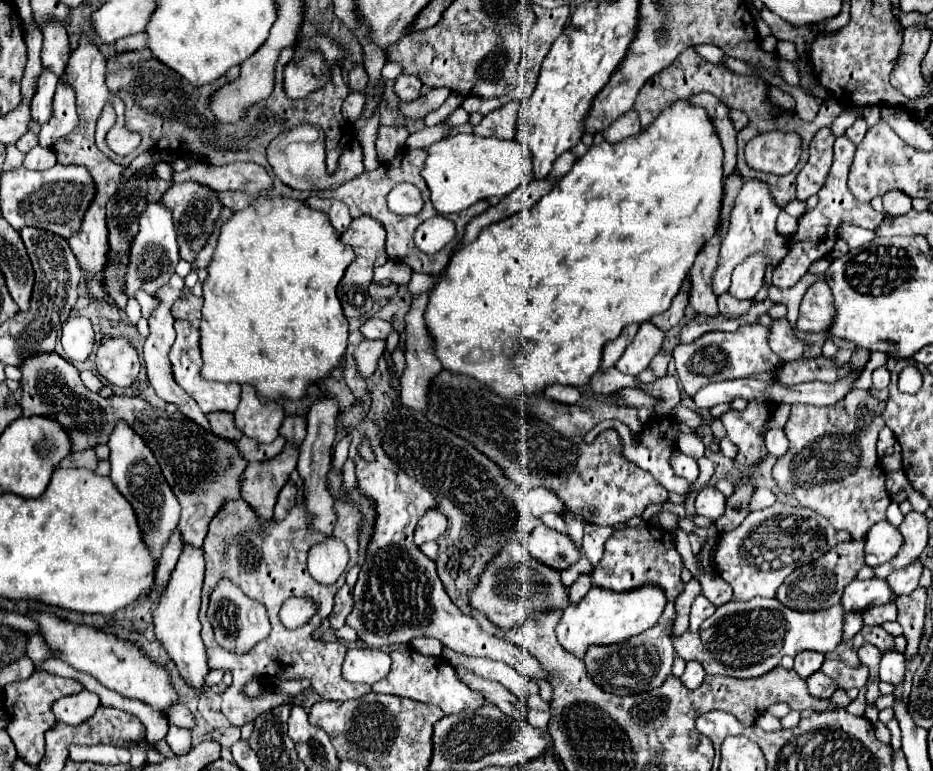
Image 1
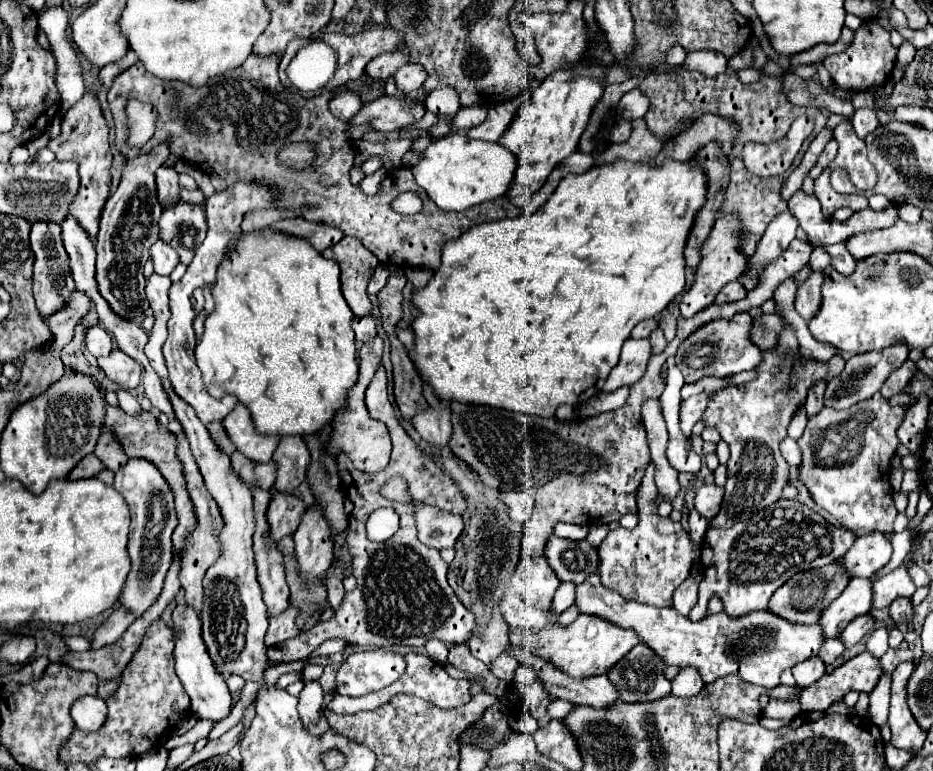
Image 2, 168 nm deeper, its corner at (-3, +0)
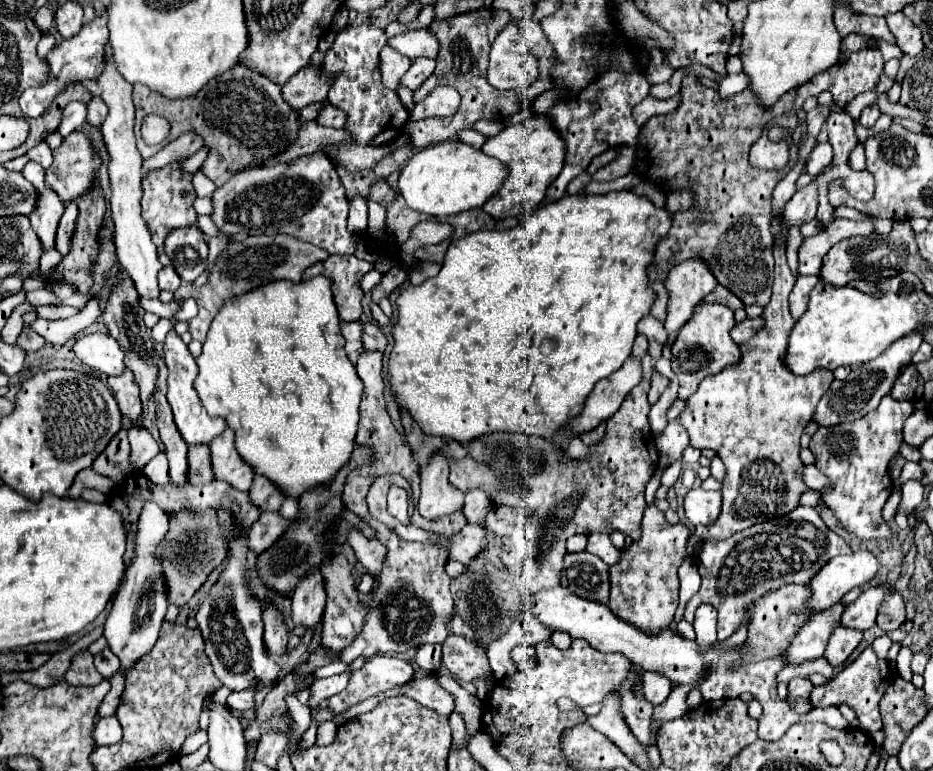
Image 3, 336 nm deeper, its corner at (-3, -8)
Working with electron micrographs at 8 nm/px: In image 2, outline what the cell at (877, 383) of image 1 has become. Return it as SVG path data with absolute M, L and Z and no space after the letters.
M906 360L900 368L896 368L896 372L892 372L888 376L888 380L884 382L884 386L880 388L880 394L884 398L890 398L894 394L900 394L902 388L908 384L908 380L914 376L914 370L916 370L916 364L910 362L910 360Z

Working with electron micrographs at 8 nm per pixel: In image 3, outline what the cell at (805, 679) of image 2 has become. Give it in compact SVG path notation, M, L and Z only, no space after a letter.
M792 678L788 682L788 698L808 698L812 692L812 684L808 678Z

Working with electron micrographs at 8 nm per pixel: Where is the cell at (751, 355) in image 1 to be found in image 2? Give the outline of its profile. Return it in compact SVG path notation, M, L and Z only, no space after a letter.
M740 312L730 320L712 320L688 336L676 354L676 366L682 370L688 384L702 380L704 376L726 378L742 370L756 368L762 362L762 350L750 340L752 318L748 312Z

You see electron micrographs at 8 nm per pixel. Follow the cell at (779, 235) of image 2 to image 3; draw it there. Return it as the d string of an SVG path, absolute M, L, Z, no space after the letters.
M812 178L808 186L796 192L786 208L788 226L802 226L816 216L818 210L818 178Z

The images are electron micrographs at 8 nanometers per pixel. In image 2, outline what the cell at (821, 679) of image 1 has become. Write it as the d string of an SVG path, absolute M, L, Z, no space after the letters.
M862 652L856 658L844 662L832 674L822 676L816 684L804 688L800 696L802 712L826 710L832 702L844 698L850 690L872 692L880 674L880 660L870 652Z

